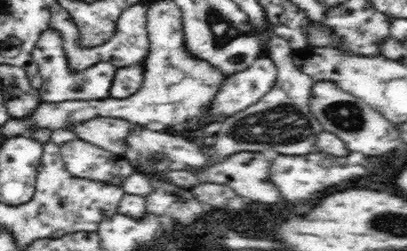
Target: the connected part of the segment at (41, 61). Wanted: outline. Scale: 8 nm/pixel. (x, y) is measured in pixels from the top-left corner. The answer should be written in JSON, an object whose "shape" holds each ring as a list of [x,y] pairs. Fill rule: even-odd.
{"shape":[[[46,30],[40,36],[36,48],[32,51],[32,58],[38,64],[38,71],[40,71],[40,77],[42,77],[42,86],[38,90],[43,102],[58,103],[66,100],[86,101],[108,98],[117,66],[112,66],[110,62],[98,62],[98,64],[94,64],[86,70],[74,71],[70,69],[68,58],[64,56],[62,40],[58,30]],[[56,42],[60,46],[56,46]]]}

